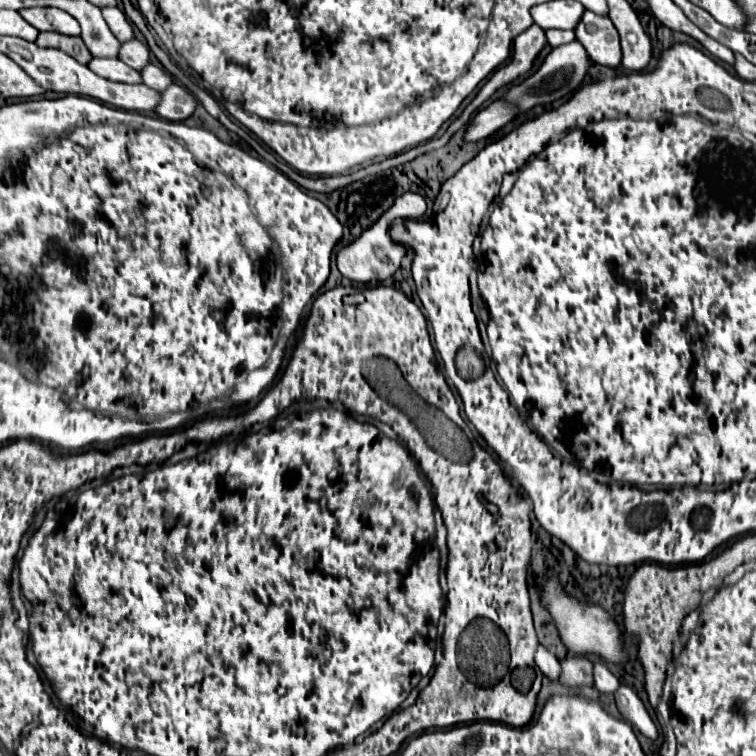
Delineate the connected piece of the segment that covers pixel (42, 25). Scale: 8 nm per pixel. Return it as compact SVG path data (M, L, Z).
M28 7L18 11L38 31L56 31L64 35L80 35L80 25L68 13L54 7Z

